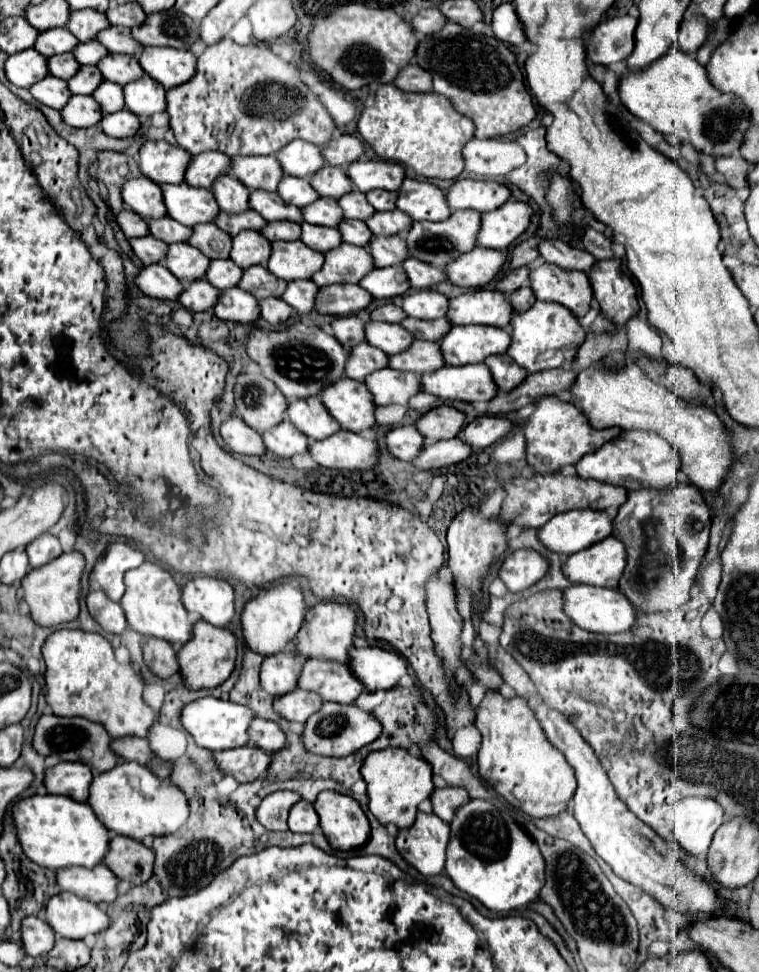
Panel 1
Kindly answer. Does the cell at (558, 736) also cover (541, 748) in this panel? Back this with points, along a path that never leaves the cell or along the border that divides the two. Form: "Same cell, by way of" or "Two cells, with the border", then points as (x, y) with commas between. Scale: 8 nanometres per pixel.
Two cells, with the border (531, 705), (533, 713), (541, 724), (549, 743), (565, 756), (567, 763), (574, 769), (578, 785), (570, 809)

